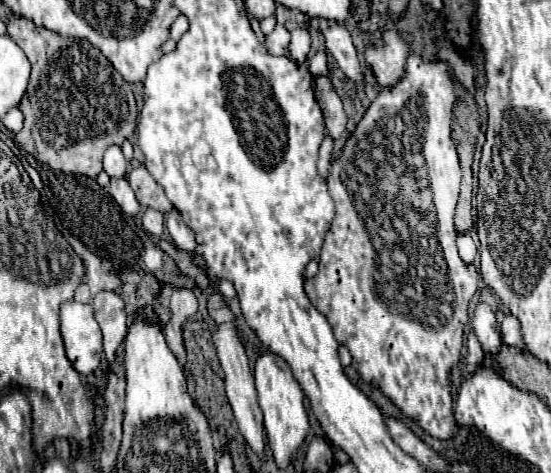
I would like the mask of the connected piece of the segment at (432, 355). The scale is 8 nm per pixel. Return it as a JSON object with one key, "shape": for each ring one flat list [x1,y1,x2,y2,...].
{"shape":[[412,53,406,61,406,71,404,71,402,79,394,87,388,87,378,93,378,97,374,99,374,103,366,111,364,119,358,123,356,131,346,141,346,147,344,147,340,159,336,159,332,163,332,169,330,169,330,175,326,181,328,181,330,195,336,203,336,217,324,237,322,255,320,255,320,271,314,279,306,281,308,299,314,303,314,307,322,315,326,315,336,341,348,347,348,351,352,355,352,367,360,373,360,377,366,383,378,387,386,397,392,399,392,403,396,407,400,407,408,417,412,417,426,433,430,433,436,439,452,439,454,433,458,431,458,423,456,423,454,409,452,409,450,373,460,361,460,349,464,343,464,329,468,323,468,303,478,289,478,277,480,277,474,263,464,263,460,259,458,249,456,249,456,241,454,241,454,237,456,237,454,207,456,207,458,191,460,191,460,165,458,165,456,145,450,137,452,107,456,101,452,83,454,83,454,73,444,61,426,63,422,57]]}

